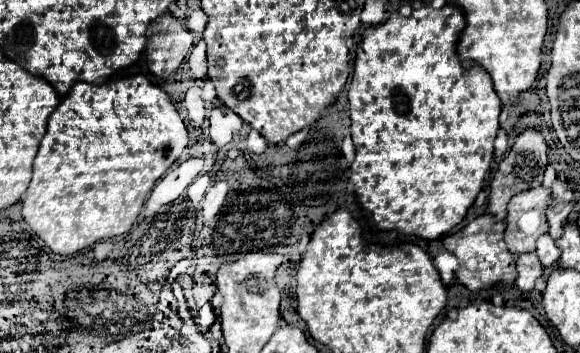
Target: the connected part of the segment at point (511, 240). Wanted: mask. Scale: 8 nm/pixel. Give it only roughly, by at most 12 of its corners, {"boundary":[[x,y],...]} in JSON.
{"boundary":[[550,189],[510,199],[504,241],[512,255],[536,251],[548,233]]}

